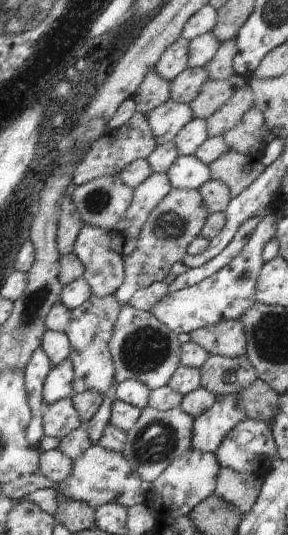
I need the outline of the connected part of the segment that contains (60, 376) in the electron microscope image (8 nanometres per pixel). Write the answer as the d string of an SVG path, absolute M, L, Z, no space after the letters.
M69 358L53 365L43 384L43 399L46 405L71 397L74 394L71 385L73 380L73 362Z

